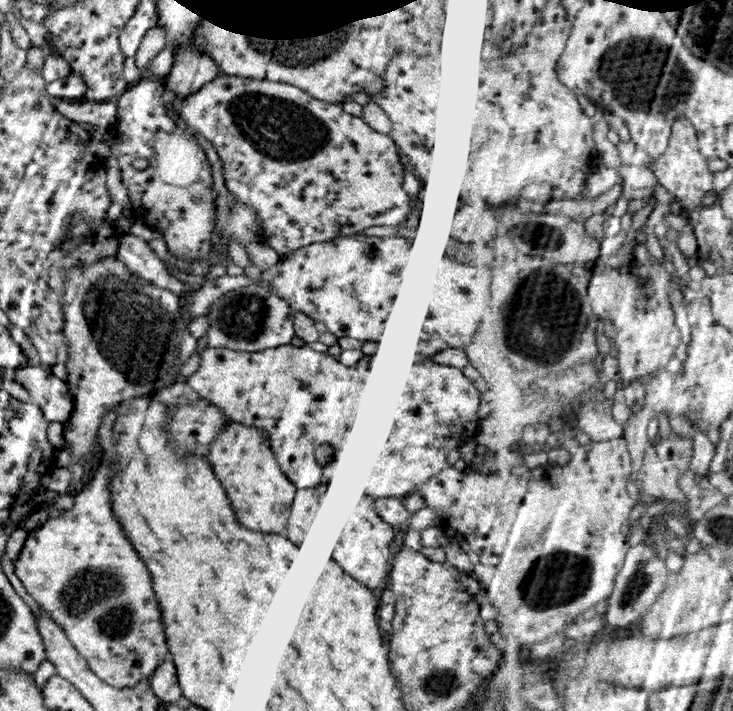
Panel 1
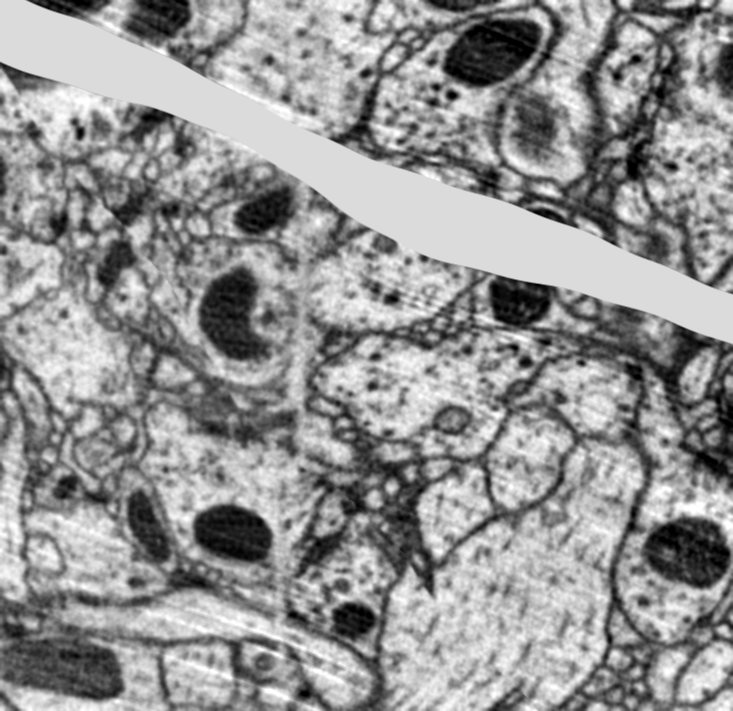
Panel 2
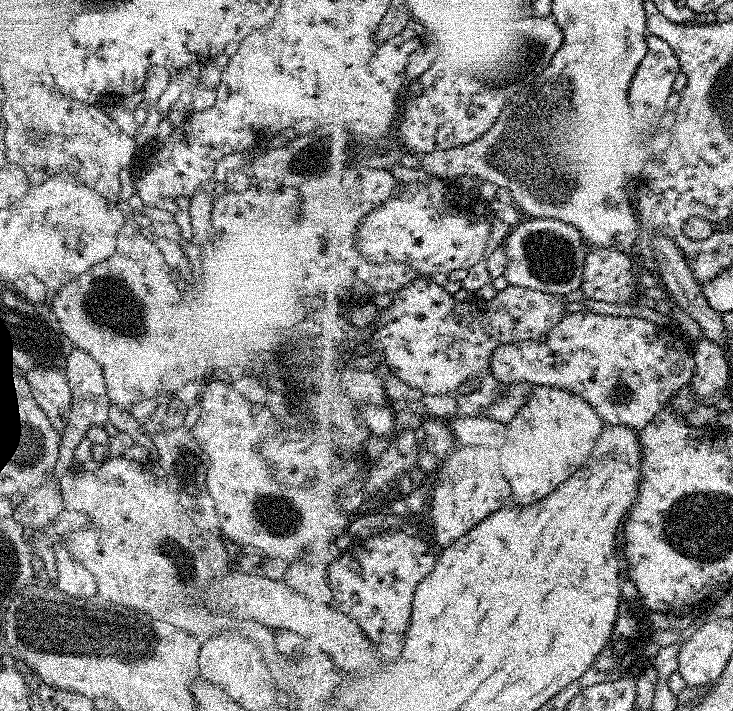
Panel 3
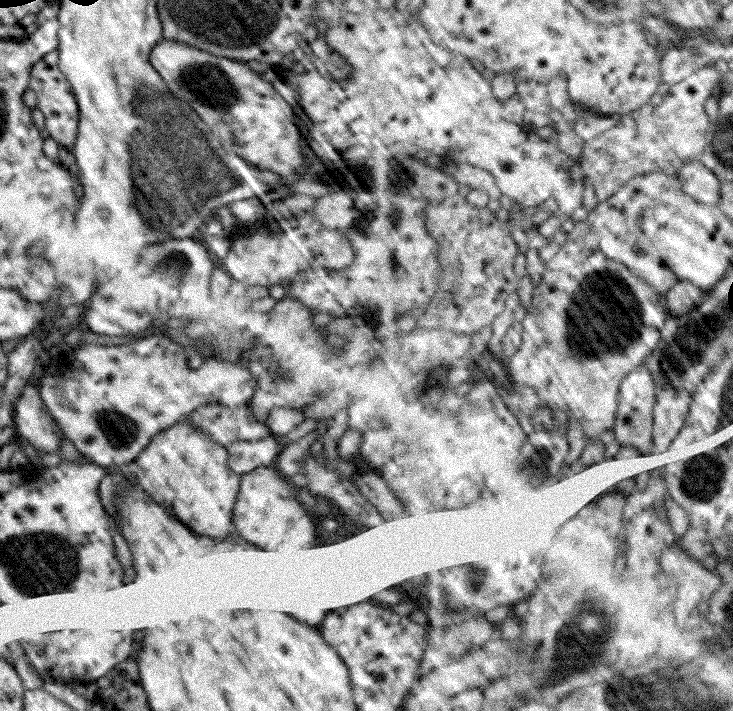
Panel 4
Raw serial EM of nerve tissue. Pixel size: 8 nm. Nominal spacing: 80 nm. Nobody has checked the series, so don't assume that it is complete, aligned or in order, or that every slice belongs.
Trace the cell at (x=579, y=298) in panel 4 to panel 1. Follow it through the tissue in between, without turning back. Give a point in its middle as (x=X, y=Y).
(x=721, y=367)

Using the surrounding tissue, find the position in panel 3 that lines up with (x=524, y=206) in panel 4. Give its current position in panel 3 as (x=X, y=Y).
(x=191, y=196)

